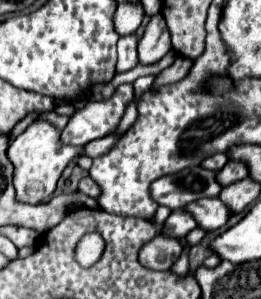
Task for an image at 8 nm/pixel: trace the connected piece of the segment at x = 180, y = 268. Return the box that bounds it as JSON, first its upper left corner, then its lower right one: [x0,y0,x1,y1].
[171,240,190,277]

